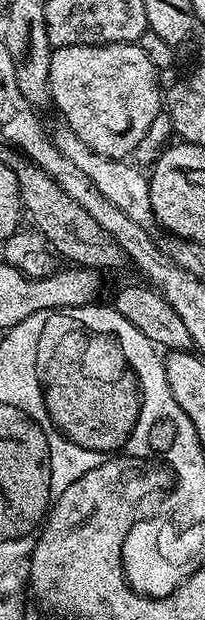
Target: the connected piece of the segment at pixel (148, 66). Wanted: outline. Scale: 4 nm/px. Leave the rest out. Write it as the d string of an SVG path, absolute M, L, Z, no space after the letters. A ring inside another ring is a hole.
M137 43L129 45L77 45L76 47L64 47L63 49L54 49L51 55L51 71L50 71L50 99L53 108L58 108L62 112L61 120L72 131L76 131L76 135L80 135L80 140L88 143L88 147L92 151L96 151L100 155L108 155L119 159L126 159L133 154L137 143L148 132L148 127L158 113L164 109L164 89L158 86L159 70L155 69L152 59L148 59L148 55L144 55L144 51L140 51Z

